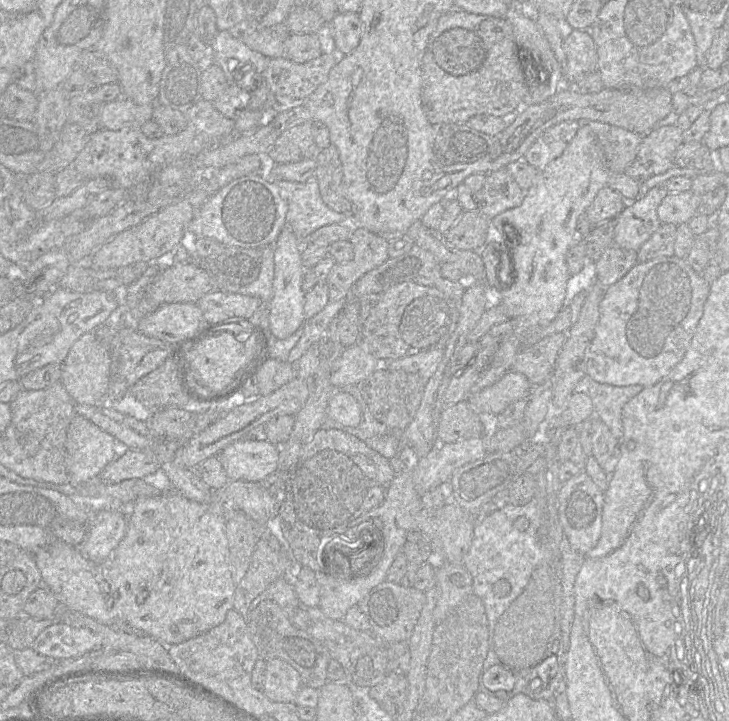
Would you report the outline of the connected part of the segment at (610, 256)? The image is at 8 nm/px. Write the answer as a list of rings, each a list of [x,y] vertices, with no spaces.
[[[612,245],[595,262],[597,281],[610,287],[623,278],[638,263],[637,251]]]

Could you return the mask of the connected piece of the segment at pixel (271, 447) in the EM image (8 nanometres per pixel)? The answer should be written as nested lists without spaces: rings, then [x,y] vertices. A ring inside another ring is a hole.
[[[239,439],[217,455],[230,481],[260,482],[265,477],[278,471],[279,446],[269,441],[251,441]]]

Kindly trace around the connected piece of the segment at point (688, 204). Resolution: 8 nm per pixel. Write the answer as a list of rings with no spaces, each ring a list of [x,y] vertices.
[[[692,190],[669,192],[657,208],[660,222],[675,225],[688,223],[698,213],[701,196]]]

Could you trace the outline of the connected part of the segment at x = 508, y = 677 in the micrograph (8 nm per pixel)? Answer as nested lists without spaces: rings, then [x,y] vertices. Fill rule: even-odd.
[[[536,496],[524,505],[509,502],[482,521],[476,522],[472,544],[464,558],[464,566],[473,579],[473,593],[483,601],[489,623],[489,650],[479,683],[492,692],[504,690],[514,696],[524,694],[533,700],[543,700],[540,693],[547,685],[556,680],[557,676],[560,685],[565,677],[575,616],[574,583],[586,557],[586,554],[581,554],[571,547],[564,533],[560,543],[561,553],[555,554],[551,549],[547,549],[538,537],[538,529],[545,519],[546,502],[541,506]],[[521,516],[529,520],[529,527],[525,531],[514,527],[514,522]],[[500,579],[507,580],[511,585],[510,593],[504,597],[498,597],[494,593],[494,584]]]

